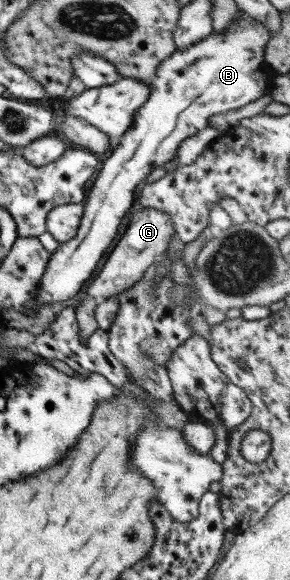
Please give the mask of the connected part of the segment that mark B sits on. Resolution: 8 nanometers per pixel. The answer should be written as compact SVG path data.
M247 17L236 19L221 33L211 32L190 46L176 49L158 65L156 74L149 82L148 98L140 105L140 108L136 109L132 124L120 136L110 156L103 160L92 186L88 189L88 196L82 202L83 212L76 235L68 242L60 243L58 248L50 253L44 274L40 278L40 284L37 285L36 296L27 304L27 307L23 308L23 314L33 316L41 304L64 302L79 292L80 286L92 276L96 264L100 262L100 258L104 256L112 240L116 238L122 218L126 217L132 209L136 198L134 196L136 186L141 184L144 177L154 168L160 168L166 162L170 162L176 156L178 145L185 138L208 127L210 116L240 108L249 102L258 100L262 95L270 94L270 87L263 90L258 87L258 78L259 70L265 65L264 47L271 34L266 25L252 18L248 20Z

